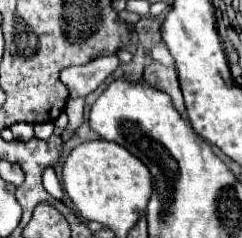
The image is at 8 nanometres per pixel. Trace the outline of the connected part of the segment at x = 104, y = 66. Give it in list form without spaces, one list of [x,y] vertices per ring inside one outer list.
[[[117,55],[97,57],[95,61],[91,61],[87,65],[65,67],[61,71],[59,79],[67,85],[71,99],[87,97],[89,93],[93,93],[117,69],[117,65],[119,65]]]

